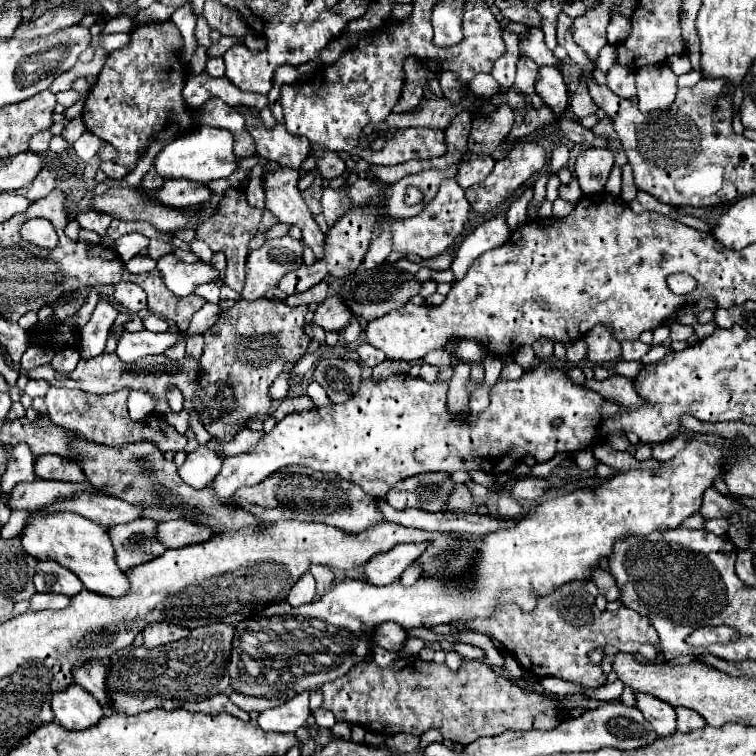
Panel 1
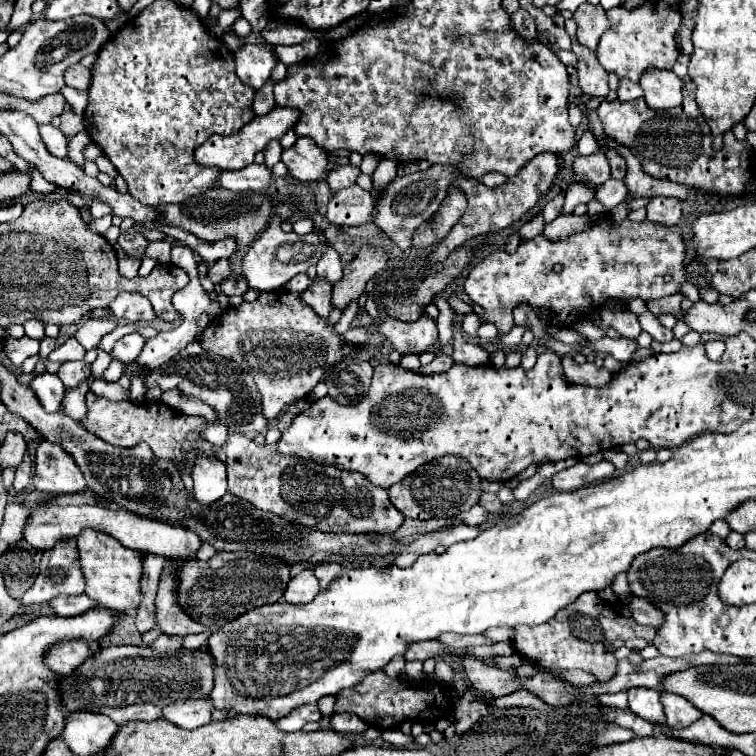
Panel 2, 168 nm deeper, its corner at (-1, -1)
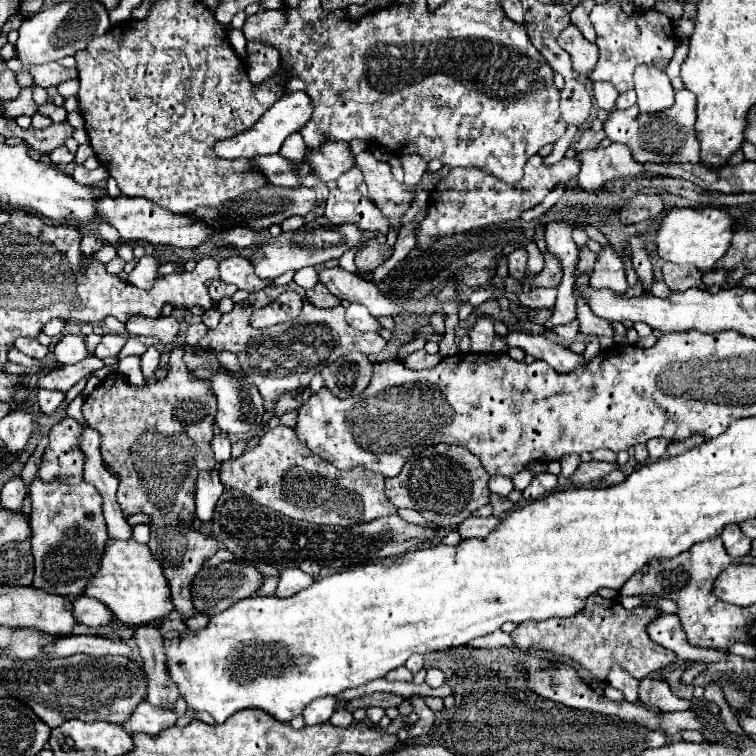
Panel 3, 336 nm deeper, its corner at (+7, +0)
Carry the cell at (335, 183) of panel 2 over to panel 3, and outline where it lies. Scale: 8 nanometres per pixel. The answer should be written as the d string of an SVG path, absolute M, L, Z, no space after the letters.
M354 167L354 169L350 169L348 173L344 173L344 175L338 179L338 189L340 189L340 191L356 191L362 181L364 181L362 171L360 171L358 167Z

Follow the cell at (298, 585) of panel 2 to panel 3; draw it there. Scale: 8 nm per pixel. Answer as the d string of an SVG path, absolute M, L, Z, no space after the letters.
M298 567L296 569L284 569L280 573L280 583L278 583L276 595L278 597L292 597L294 593L310 587L312 583L314 583L314 579L310 575L306 575L304 571L300 571Z

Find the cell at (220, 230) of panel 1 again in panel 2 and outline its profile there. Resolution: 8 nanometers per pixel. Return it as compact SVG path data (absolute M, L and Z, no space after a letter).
M224 280L224 282L220 282L218 290L224 292L226 296L234 296L234 294L242 296L248 290L248 284L236 284L236 280Z

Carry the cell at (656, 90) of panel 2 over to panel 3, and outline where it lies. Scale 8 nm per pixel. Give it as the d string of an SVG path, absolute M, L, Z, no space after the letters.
M640 65L634 71L634 91L638 95L638 109L642 113L664 111L674 105L674 89L664 71Z

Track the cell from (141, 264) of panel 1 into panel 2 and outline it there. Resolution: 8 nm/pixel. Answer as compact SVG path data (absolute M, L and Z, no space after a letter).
M122 258L118 264L118 270L126 278L136 278L140 270L140 260L138 258Z

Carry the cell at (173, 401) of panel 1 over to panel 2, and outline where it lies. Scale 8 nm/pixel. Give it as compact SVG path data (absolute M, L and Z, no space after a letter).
M204 420L204 422L206 422L204 438L206 438L208 442L212 442L212 444L220 450L222 444L224 444L224 438L226 438L226 434L228 434L228 428L226 428L224 424L210 424L208 420Z

